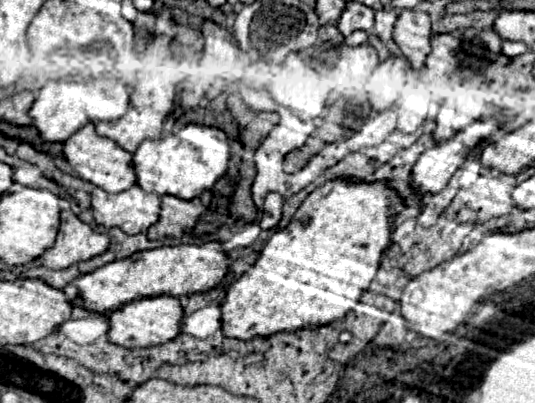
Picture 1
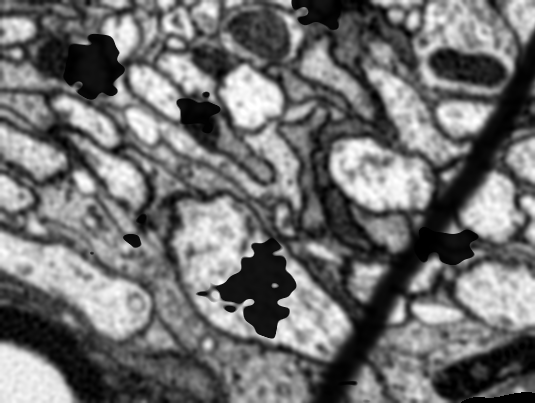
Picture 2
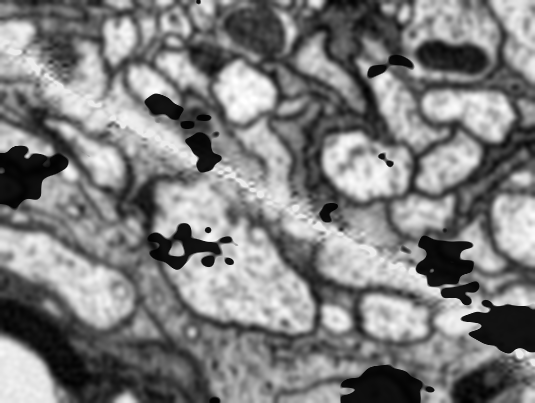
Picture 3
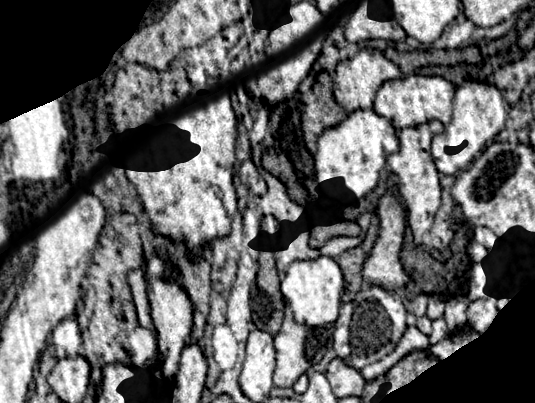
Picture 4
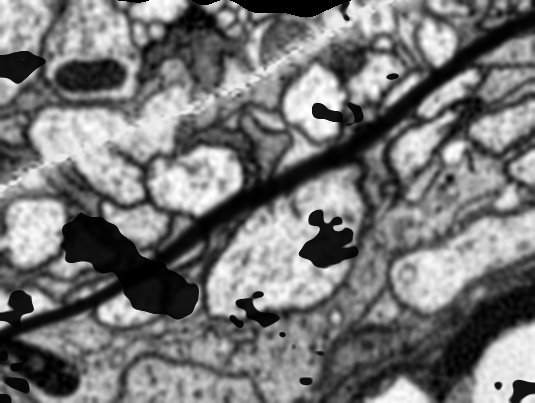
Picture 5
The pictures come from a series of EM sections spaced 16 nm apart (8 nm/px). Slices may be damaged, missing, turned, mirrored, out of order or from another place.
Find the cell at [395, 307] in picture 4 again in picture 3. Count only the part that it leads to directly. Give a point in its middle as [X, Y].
[259, 31]

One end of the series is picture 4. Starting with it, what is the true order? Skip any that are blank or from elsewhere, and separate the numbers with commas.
4, 5, 2, 3, 1

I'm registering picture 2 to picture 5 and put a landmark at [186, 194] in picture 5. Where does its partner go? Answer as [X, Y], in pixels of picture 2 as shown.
[389, 191]

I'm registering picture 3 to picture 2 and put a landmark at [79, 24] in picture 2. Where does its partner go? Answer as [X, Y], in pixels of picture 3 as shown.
[80, 25]

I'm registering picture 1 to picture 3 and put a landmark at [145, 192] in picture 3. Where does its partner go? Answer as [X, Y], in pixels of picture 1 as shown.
[391, 197]

